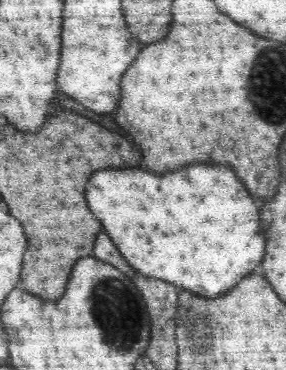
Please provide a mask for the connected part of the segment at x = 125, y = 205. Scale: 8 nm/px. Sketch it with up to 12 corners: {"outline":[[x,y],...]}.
{"outline":[[109,168],[87,202],[137,272],[227,294],[263,262],[229,168]]}

